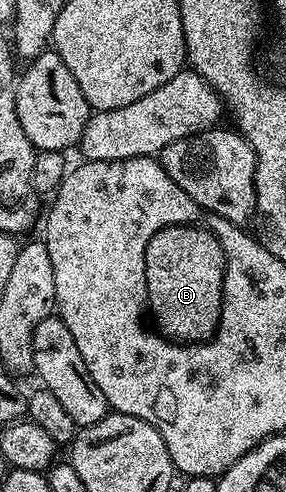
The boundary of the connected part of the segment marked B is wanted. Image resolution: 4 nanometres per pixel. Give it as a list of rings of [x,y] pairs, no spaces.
[[[198,224],[167,226],[146,243],[145,279],[149,315],[170,342],[208,342],[219,327],[224,287],[224,250],[216,235]]]

